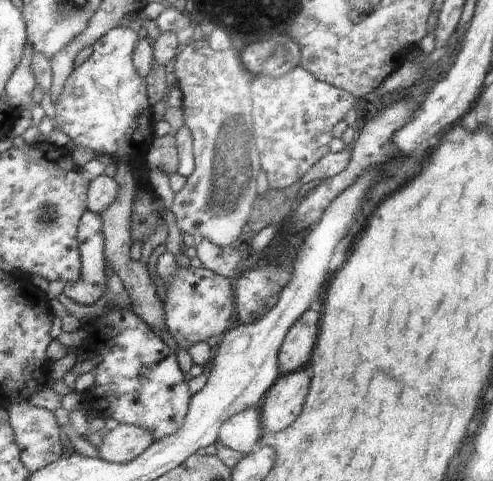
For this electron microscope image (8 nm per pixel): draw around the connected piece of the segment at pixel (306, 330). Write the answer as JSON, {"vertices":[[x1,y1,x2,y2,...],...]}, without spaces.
{"vertices":[[311,306,288,328,276,353,278,374,306,369,317,338,319,309]]}

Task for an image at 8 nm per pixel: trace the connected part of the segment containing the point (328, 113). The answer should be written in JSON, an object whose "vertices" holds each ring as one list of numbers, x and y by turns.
{"vertices":[[299,66,278,77,256,75,255,80,251,82,251,98,253,98,251,116,254,116,255,146,259,148,259,166,265,174,268,188,275,188,275,190,283,190,287,186,297,184,313,164,329,152,331,128,353,109,355,99,352,94,343,89,318,81]]}

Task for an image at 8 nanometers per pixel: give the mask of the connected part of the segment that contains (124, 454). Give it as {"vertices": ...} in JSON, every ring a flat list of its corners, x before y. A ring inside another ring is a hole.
{"vertices":[[119,424,100,437,97,447,101,459,110,463,127,464,145,454,155,442,153,432,140,426]]}

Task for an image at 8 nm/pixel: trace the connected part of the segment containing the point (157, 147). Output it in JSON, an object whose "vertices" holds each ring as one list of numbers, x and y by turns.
{"vertices":[[174,131,163,137,155,137,151,148,146,149,148,170,159,168,167,175,178,172,180,152]]}

